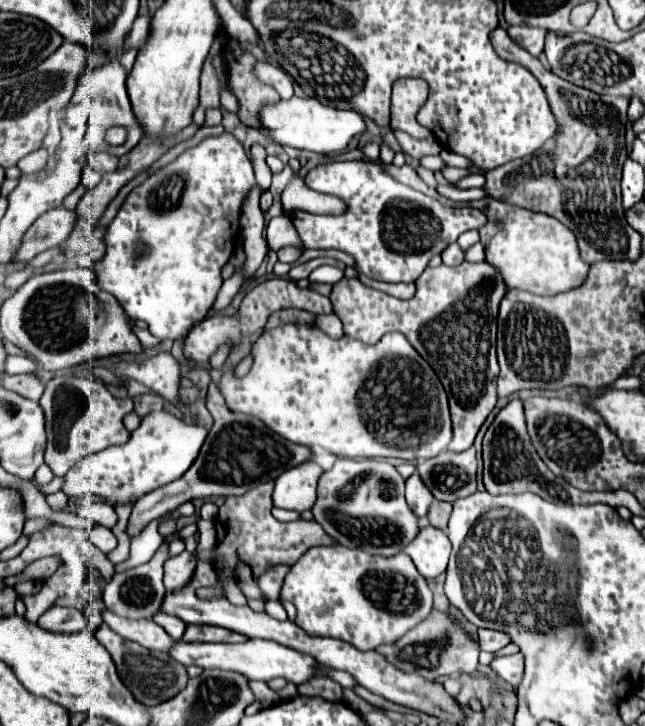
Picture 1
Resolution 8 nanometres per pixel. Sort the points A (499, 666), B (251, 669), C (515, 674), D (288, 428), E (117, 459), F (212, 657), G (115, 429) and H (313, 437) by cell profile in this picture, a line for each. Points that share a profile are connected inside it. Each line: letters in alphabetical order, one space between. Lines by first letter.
A C
B F
D H
E
G

